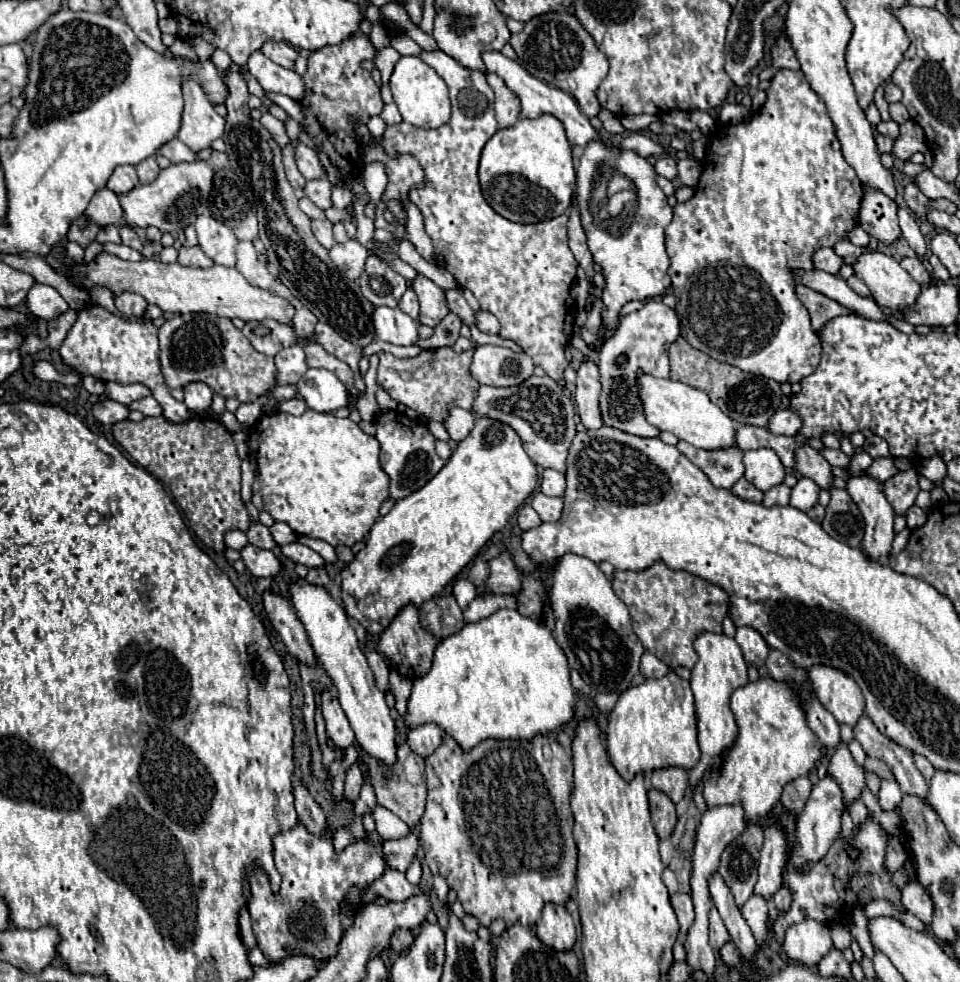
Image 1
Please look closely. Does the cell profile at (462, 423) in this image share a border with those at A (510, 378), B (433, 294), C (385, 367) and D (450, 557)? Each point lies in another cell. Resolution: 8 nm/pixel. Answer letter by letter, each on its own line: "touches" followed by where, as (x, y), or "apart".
A: apart
B: apart
C: touches (456, 407)
D: touches (470, 430)

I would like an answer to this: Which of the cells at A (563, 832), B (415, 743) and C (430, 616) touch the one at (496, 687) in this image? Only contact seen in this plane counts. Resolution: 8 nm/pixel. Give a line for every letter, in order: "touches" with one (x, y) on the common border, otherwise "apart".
A: touches (494, 738)
B: touches (428, 722)
C: touches (455, 633)

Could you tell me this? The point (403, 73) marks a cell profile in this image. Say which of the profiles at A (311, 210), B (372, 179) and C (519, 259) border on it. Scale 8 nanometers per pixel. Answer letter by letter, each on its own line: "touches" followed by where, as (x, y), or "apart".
A: apart
B: apart
C: touches (448, 93)

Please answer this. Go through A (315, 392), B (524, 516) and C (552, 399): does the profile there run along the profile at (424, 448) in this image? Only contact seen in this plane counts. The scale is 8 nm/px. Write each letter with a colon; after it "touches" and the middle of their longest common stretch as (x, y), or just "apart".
A: apart
B: apart
C: apart

